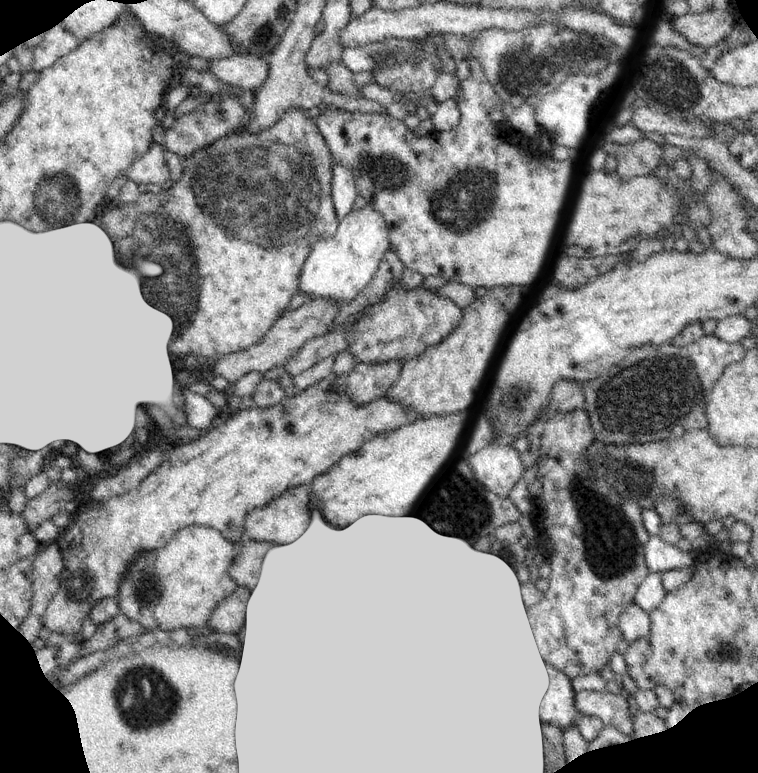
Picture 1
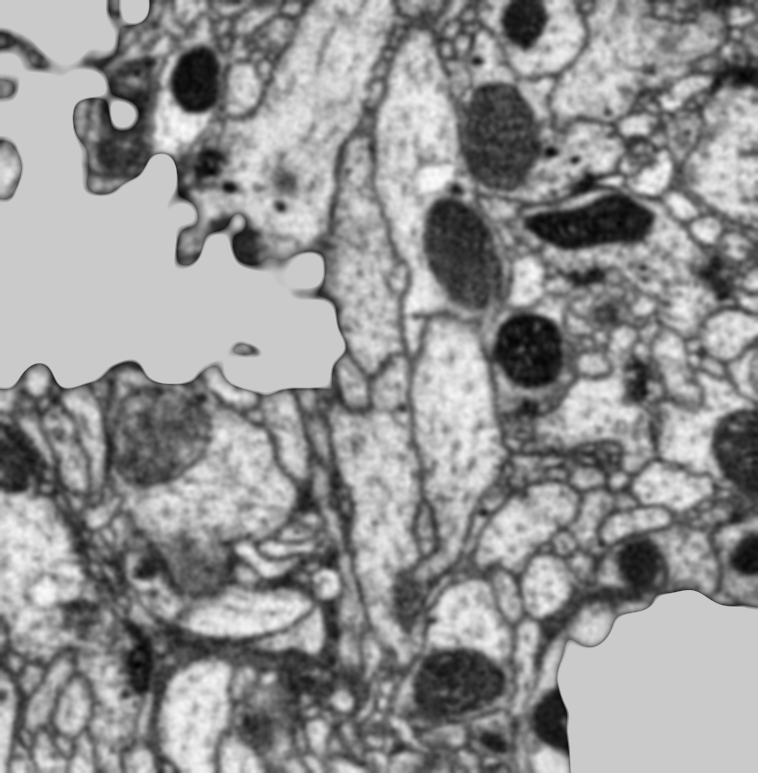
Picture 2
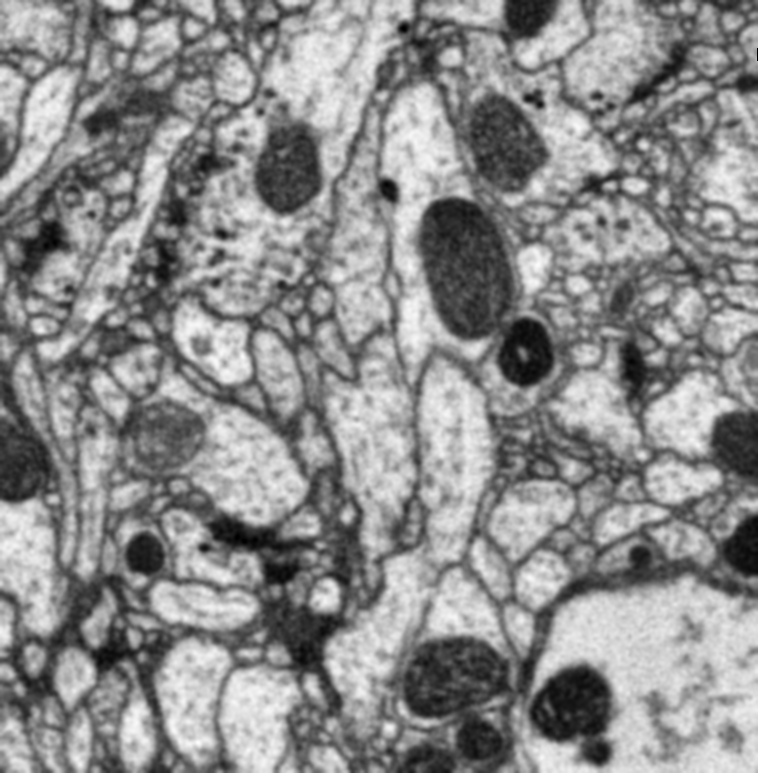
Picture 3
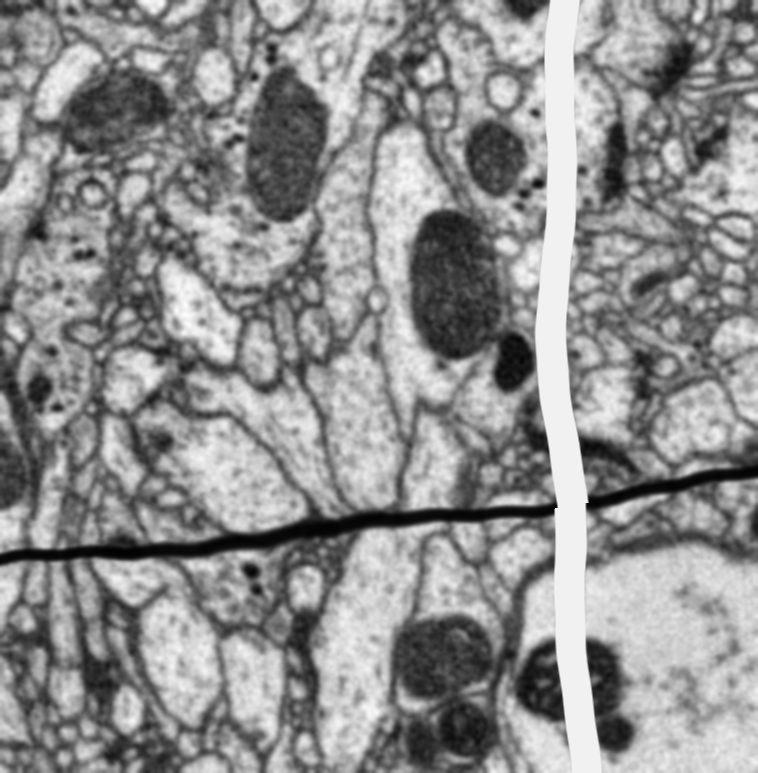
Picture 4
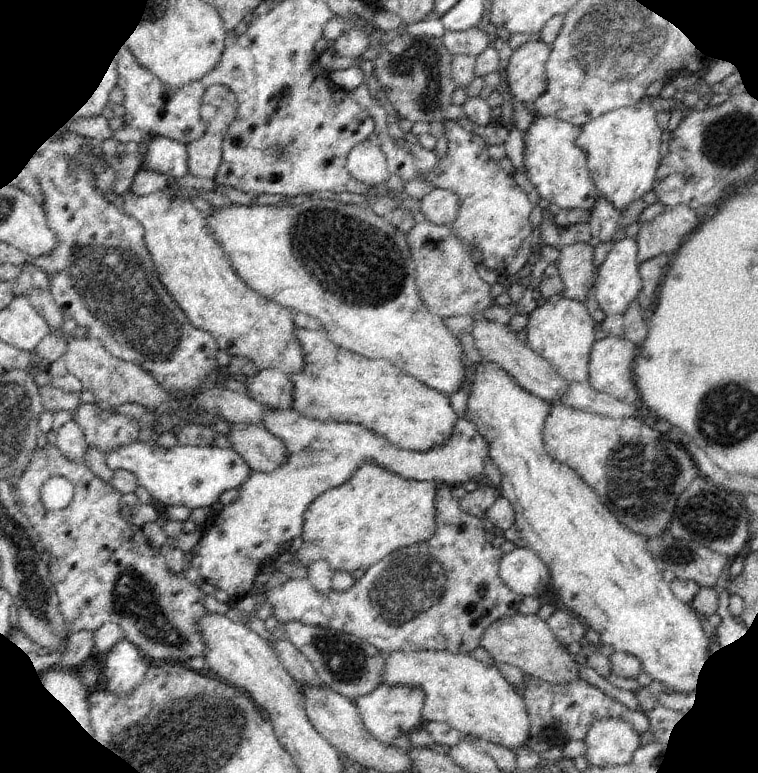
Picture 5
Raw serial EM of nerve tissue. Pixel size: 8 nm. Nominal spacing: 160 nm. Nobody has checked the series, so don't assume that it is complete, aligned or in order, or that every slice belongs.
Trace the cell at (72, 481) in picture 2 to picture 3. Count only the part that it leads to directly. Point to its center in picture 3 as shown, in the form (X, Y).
(65, 398)

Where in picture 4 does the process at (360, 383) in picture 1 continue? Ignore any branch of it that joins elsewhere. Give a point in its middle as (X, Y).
(313, 324)

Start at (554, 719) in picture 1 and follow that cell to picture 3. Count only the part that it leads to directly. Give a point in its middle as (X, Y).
(725, 331)

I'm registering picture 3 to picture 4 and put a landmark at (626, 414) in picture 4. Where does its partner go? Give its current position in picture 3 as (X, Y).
(611, 400)

